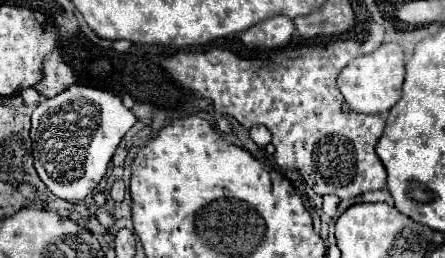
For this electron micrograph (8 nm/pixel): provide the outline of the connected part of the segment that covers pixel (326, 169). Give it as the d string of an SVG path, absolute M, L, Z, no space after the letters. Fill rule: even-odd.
M373 24L369 30L363 32L363 38L359 40L357 34L349 34L347 38L335 40L333 44L325 46L297 46L297 48L283 48L277 52L271 52L261 58L249 58L241 60L231 50L221 46L211 46L207 50L179 49L169 55L161 63L173 80L187 88L201 92L201 96L209 98L213 102L213 108L217 114L233 116L239 124L245 128L253 128L257 124L263 124L273 134L273 146L275 146L275 162L281 168L297 170L305 178L305 182L319 194L327 196L333 194L339 200L357 198L363 192L369 190L381 190L385 188L385 166L375 154L375 144L379 142L385 118L383 116L367 116L367 114L355 114L343 110L343 96L335 86L337 74L357 56L363 56L367 52L373 52L383 44L383 26Z

